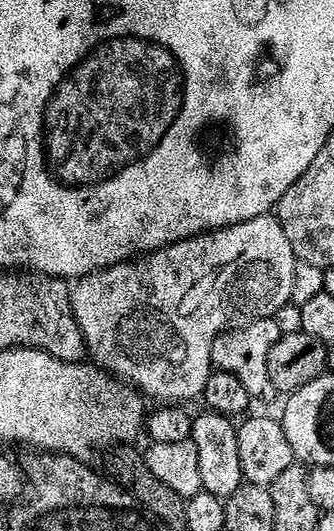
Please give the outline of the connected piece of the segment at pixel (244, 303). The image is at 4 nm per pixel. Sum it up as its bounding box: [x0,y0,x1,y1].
[70,216,297,405]

